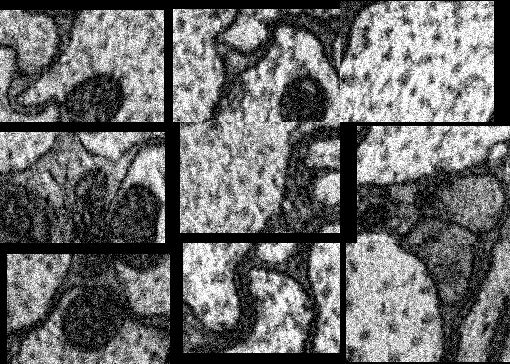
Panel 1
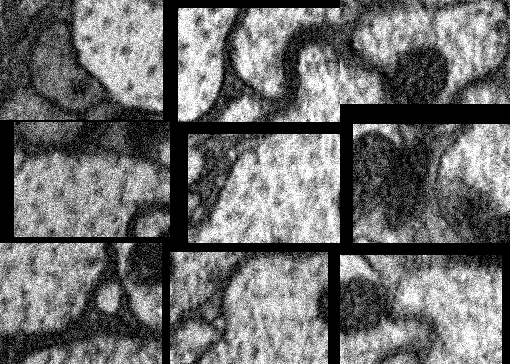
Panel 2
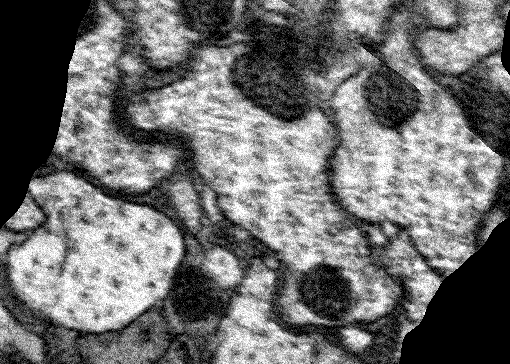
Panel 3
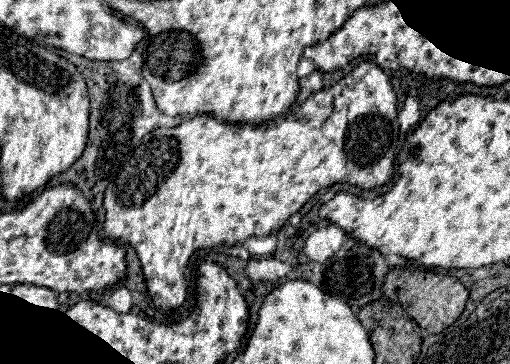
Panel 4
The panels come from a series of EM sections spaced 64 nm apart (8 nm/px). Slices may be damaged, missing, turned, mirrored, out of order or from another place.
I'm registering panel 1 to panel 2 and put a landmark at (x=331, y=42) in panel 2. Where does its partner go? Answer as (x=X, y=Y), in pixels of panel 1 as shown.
(x=208, y=330)

